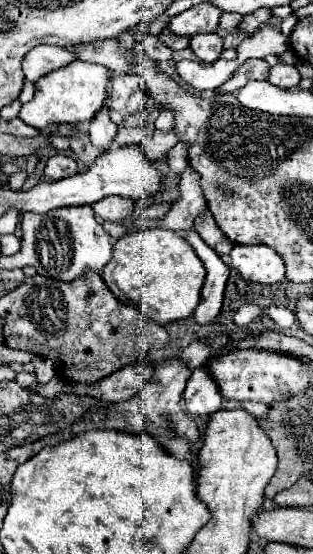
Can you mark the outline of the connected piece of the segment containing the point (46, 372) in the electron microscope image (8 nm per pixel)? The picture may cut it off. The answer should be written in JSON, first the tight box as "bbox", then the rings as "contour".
{"bbox":[31,355,55,383],"contour":[[[37,355],[37,357],[33,357],[31,363],[33,363],[33,367],[35,367],[35,377],[39,379],[39,383],[47,383],[47,381],[53,379],[55,367],[53,367],[53,363],[49,363],[49,359]]]}

